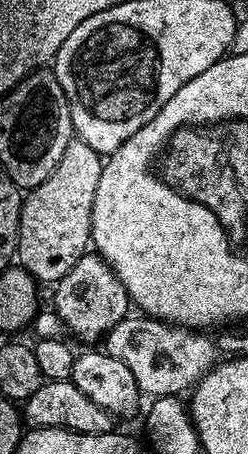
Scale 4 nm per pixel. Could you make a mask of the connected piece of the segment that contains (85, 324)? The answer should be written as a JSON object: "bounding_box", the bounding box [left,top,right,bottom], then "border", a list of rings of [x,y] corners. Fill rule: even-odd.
{"bounding_box":[54,252,130,342],"border":[[[95,252],[85,253],[62,280],[55,282],[56,305],[54,311],[64,321],[64,328],[80,341],[99,342],[118,322],[130,313],[126,287],[116,272]]]}

